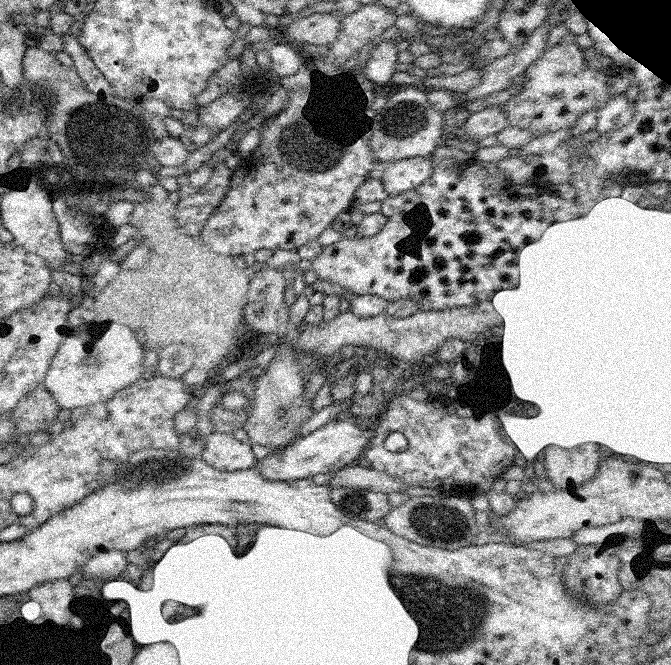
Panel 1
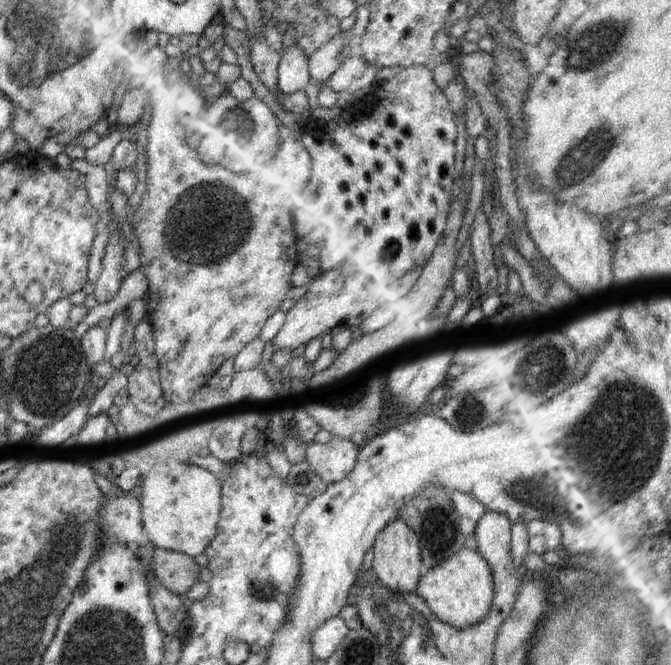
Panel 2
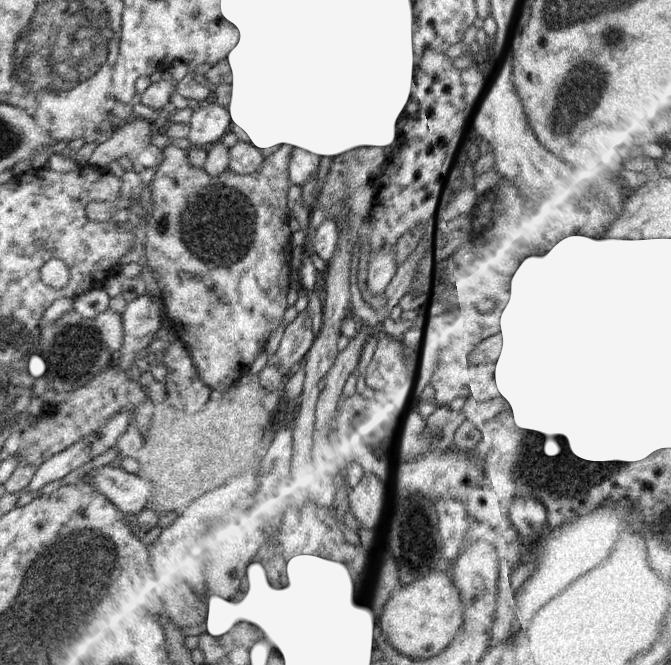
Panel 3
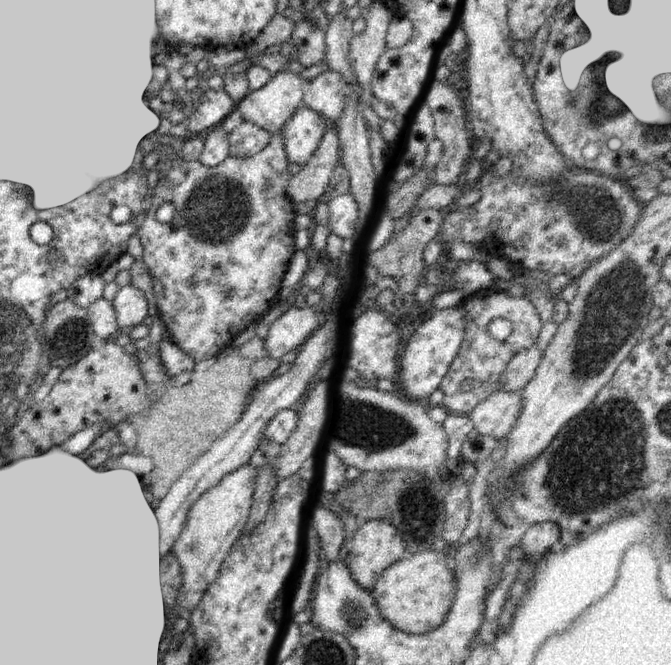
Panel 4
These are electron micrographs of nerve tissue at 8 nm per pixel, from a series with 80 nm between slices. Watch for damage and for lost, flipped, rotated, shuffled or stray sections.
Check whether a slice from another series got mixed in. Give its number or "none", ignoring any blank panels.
none

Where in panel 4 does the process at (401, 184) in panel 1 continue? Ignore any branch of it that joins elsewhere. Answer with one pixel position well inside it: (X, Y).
(301, 136)

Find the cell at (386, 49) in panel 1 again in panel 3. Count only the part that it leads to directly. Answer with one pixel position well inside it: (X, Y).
(211, 123)

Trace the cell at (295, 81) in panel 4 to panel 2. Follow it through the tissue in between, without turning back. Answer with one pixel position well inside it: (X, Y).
(247, 134)

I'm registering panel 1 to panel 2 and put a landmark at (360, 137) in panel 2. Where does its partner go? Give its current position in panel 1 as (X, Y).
(482, 198)

